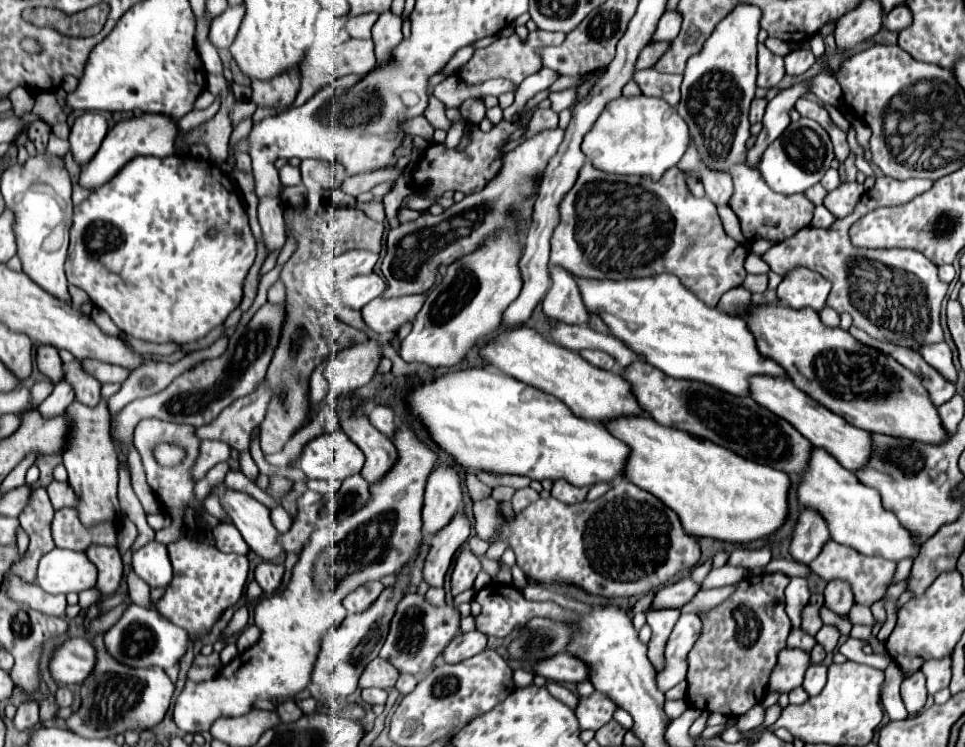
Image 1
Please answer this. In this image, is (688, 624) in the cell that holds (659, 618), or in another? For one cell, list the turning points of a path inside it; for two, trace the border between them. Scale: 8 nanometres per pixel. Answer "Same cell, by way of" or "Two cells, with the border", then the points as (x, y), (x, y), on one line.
Two cells, with the border (656, 672), (661, 671), (664, 667), (665, 645), (682, 612)

